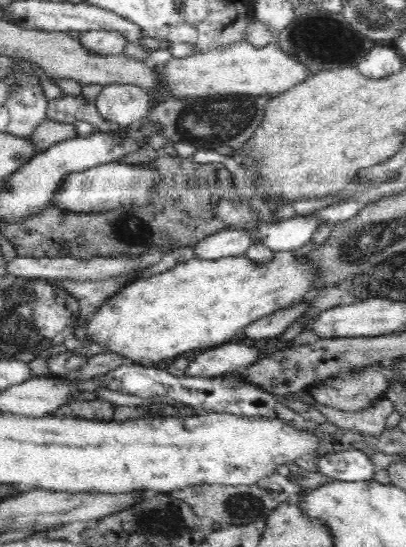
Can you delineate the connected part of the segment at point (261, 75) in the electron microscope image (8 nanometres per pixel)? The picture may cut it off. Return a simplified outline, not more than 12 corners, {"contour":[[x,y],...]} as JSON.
{"contour":[[277,42],[171,58],[179,99],[273,98],[314,73]]}

